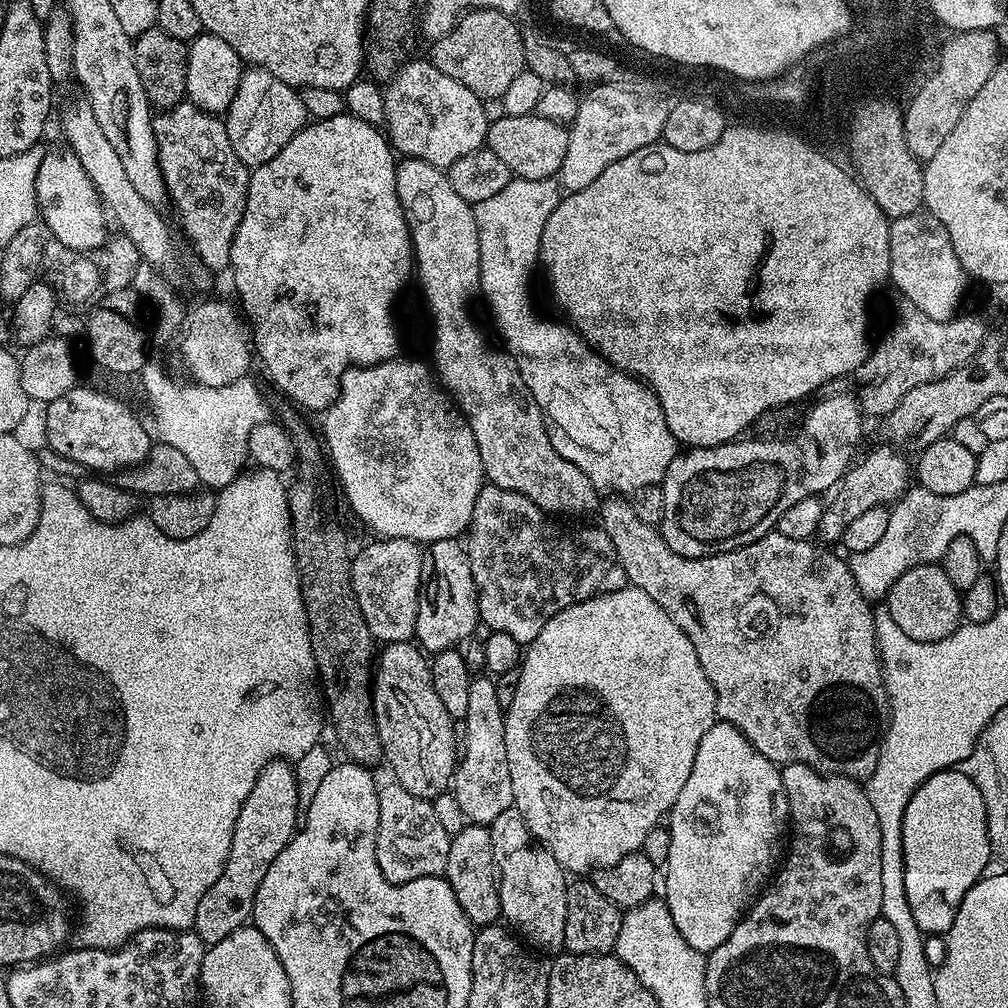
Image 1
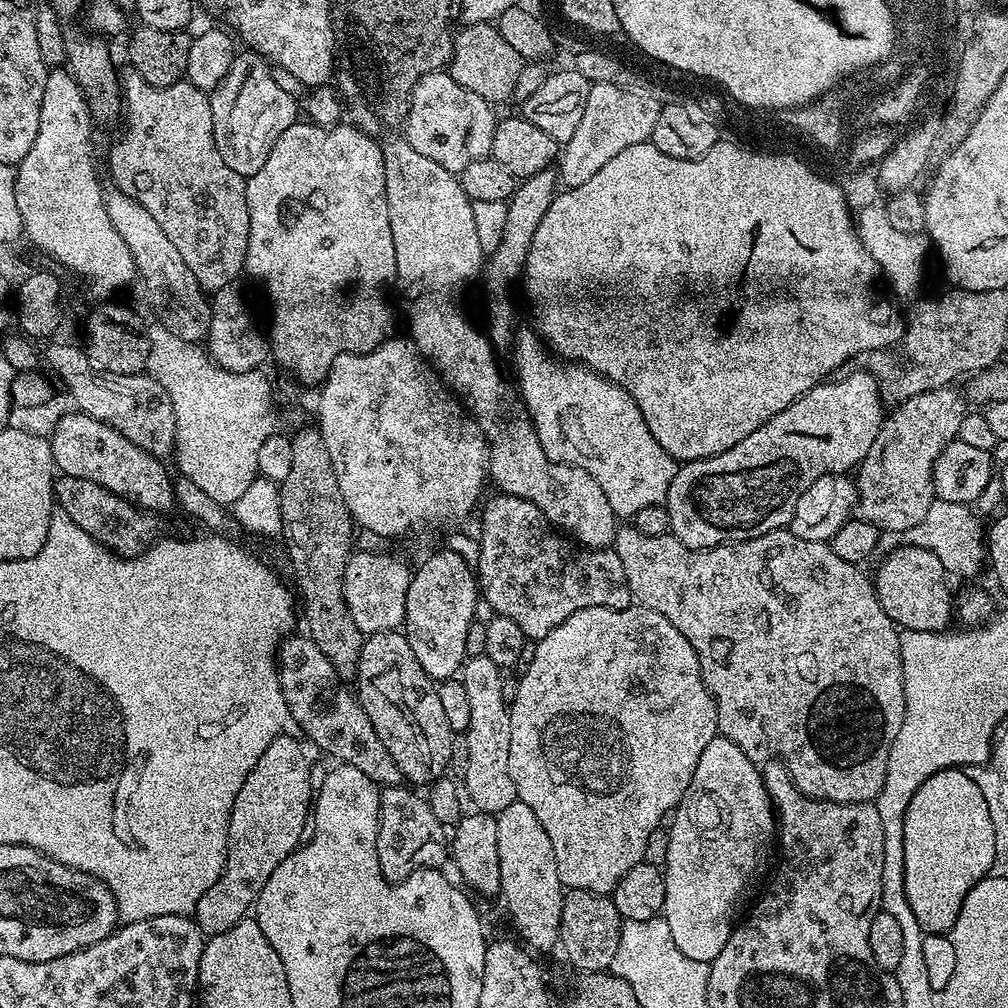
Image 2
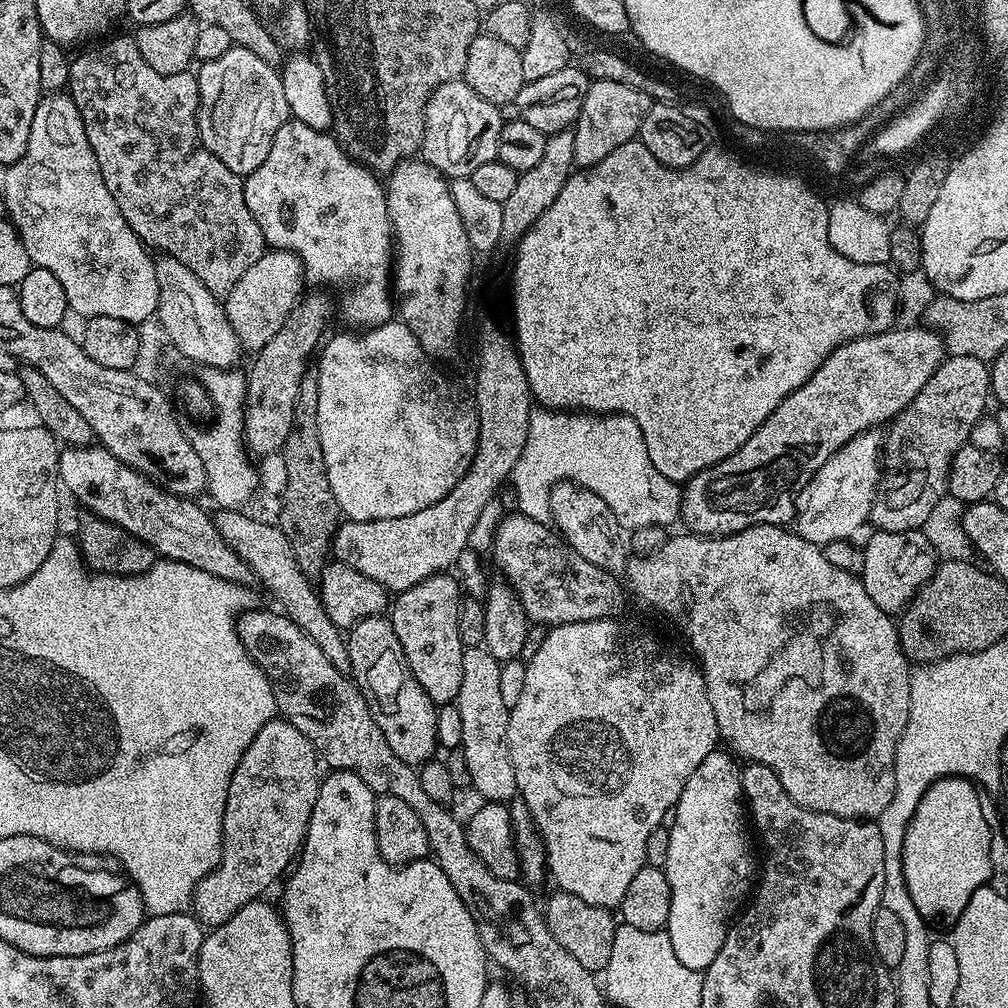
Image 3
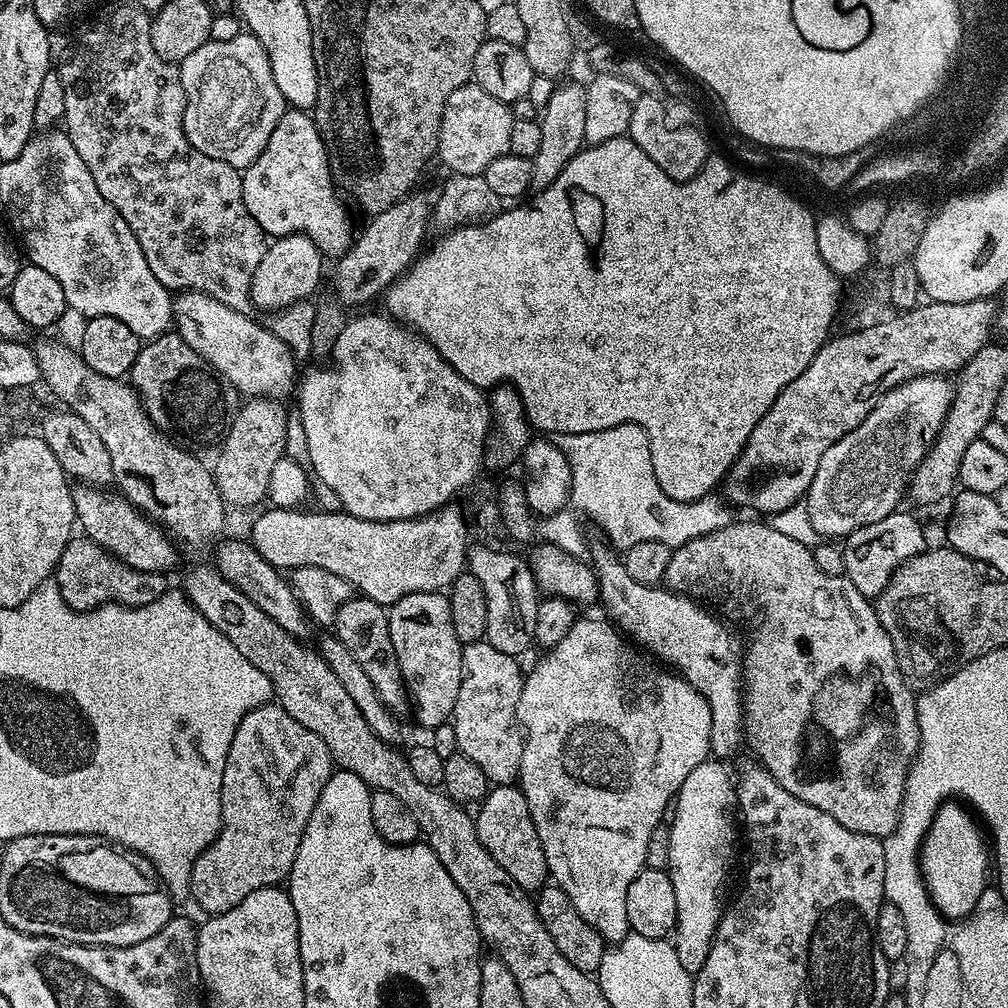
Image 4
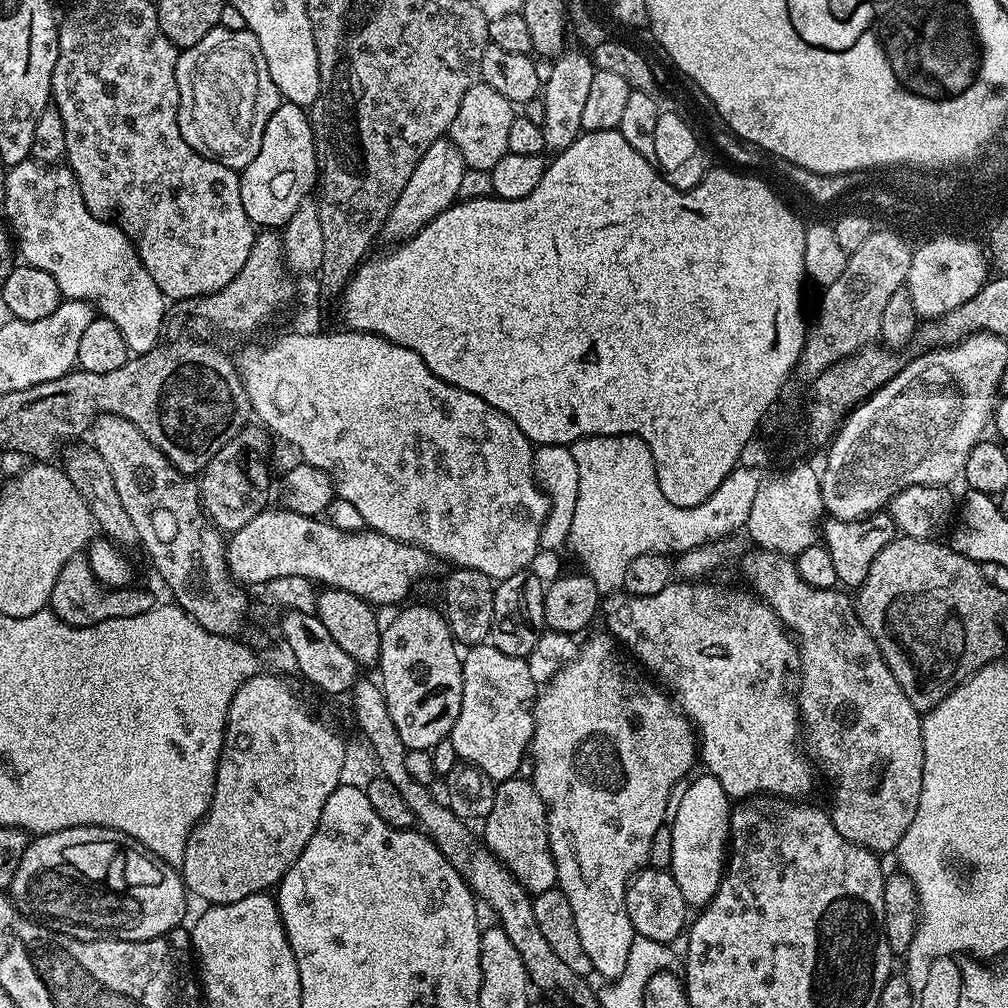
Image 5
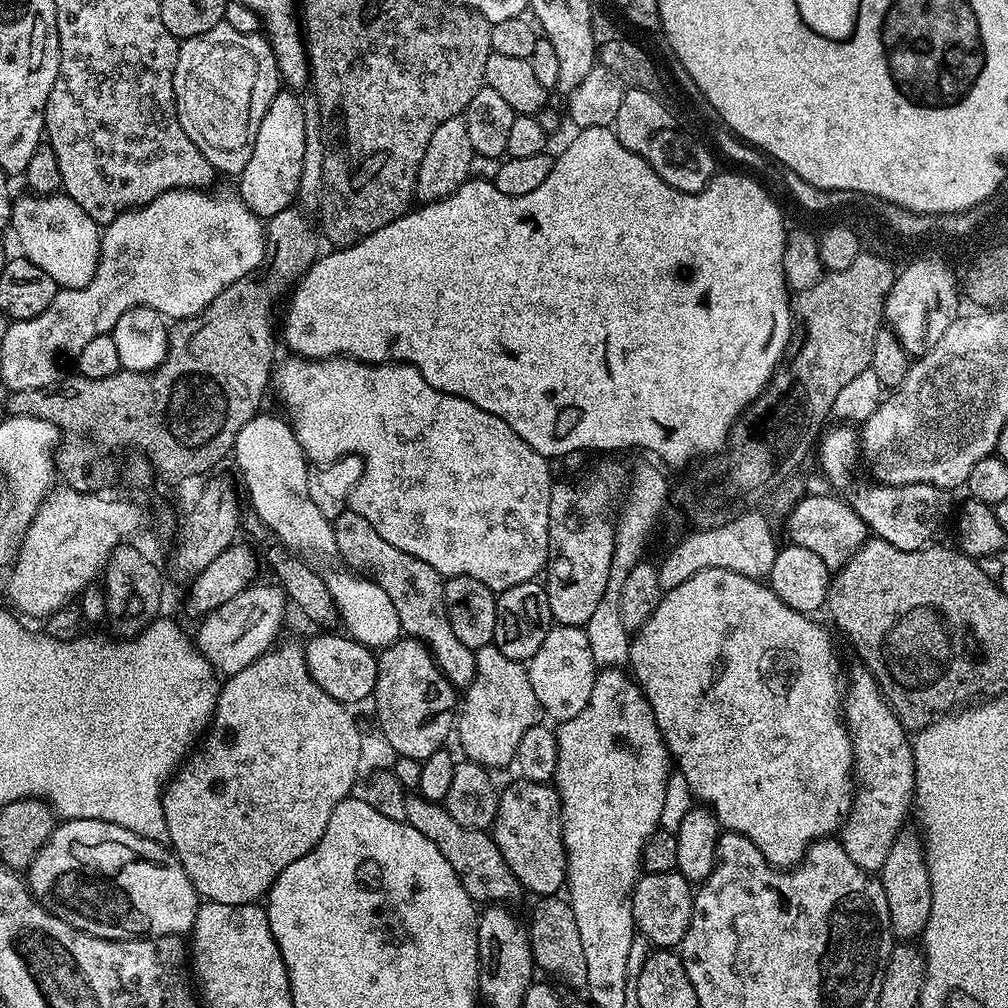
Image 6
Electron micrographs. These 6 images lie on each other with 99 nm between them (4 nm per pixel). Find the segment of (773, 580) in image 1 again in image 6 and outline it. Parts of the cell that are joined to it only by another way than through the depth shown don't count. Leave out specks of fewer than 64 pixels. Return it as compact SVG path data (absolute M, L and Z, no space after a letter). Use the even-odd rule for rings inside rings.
M867 670L861 671L861 676L851 685L846 688L846 695L842 701L843 704L843 719L846 721L848 736L852 739L852 759L854 761L854 780L858 787L854 792L854 799L852 801L852 809L848 811L844 818L842 827L838 832L838 839L840 845L846 850L846 854L850 854L850 859L858 865L864 872L871 872L873 874L879 873L882 862L886 862L886 854L890 854L890 846L894 846L894 838L898 838L898 834L905 827L904 819L910 816L910 809L914 804L914 793L916 791L916 767L914 766L914 758L912 757L912 740L910 739L909 729L902 726L902 722L894 714L894 710L884 700L884 695L880 693L880 688L876 684L876 679L871 676Z

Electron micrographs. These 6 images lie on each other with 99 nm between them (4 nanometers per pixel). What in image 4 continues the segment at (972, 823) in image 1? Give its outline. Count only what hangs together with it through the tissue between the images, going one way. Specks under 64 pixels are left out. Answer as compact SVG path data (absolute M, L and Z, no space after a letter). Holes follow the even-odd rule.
M944 801L935 818L931 822L930 830L920 848L920 872L927 886L928 896L932 904L944 919L960 920L976 898L990 900L990 886L994 876L990 876L1000 866L1000 849L991 844L989 839L973 816L973 813L959 801Z

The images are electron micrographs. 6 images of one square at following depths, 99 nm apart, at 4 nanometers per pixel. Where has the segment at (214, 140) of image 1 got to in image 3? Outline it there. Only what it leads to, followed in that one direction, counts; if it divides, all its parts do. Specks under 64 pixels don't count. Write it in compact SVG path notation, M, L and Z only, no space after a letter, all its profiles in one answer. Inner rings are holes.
M131 35L116 36L97 48L85 47L80 57L73 59L70 63L70 78L68 79L67 91L72 97L74 106L78 106L78 114L82 114L82 126L86 126L86 138L90 142L90 150L94 150L94 158L98 158L98 170L102 170L102 182L106 182L106 190L110 190L114 202L118 202L118 210L122 210L122 218L134 230L134 234L149 249L165 256L173 256L197 276L209 290L217 294L227 294L234 286L234 282L246 272L258 258L262 258L266 251L264 235L258 230L258 222L254 222L254 214L246 206L246 194L244 193L244 180L226 162L222 162L210 151L200 138L200 131L196 125L196 115L200 105L198 94L198 82L196 72L189 70L178 74L158 74L146 58L138 50L135 39Z

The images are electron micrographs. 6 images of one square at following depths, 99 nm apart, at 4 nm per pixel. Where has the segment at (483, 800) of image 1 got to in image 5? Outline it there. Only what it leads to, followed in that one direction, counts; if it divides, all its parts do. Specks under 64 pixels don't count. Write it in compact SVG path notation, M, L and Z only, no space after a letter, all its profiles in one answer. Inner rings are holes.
M490 642L471 645L471 647L469 647L467 651L463 653L462 663L464 666L464 669L462 670L462 710L458 710L458 722L454 722L454 726L452 727L452 735L450 737L454 742L454 750L456 751L457 757L459 757L463 763L473 764L478 770L482 770L482 774L486 774L491 780L499 782L502 780L513 779L513 777L519 773L516 771L519 770L520 763L523 762L524 756L526 760L526 757L530 752L532 731L534 730L532 706L538 695L538 683L536 678L531 676L525 657L502 654L502 650L498 650Z

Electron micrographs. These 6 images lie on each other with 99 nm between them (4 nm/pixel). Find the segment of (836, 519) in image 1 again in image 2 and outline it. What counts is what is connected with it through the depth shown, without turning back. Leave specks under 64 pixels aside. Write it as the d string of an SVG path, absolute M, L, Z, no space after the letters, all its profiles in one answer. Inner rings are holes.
M949 386L911 396L910 399L895 405L885 415L884 422L878 430L878 438L874 438L870 450L866 450L866 458L860 461L858 471L854 476L858 489L854 509L855 519L870 522L885 533L903 534L928 517L930 506L936 499L932 481L932 471L936 465L936 459L951 440L959 437L962 422L970 411L970 404L965 393L961 389L959 392L958 389L959 387Z

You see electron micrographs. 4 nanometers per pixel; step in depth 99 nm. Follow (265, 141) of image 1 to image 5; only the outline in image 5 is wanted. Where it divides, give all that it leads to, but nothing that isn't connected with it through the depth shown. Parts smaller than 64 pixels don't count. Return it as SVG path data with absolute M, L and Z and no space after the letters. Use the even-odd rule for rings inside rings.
M219 26L210 30L210 34L206 34L206 38L202 38L202 42L183 49L177 55L176 81L178 82L178 130L185 142L194 150L198 150L198 154L222 162L222 166L242 170L250 162L254 162L254 154L258 154L258 146L262 146L262 134L266 134L266 122L270 122L270 114L274 114L274 110L278 110L278 106L282 102L278 86L274 86L274 78L270 78L270 70L266 70L266 58L262 54L262 46L258 46L258 38L254 38L254 34L247 30L235 32Z

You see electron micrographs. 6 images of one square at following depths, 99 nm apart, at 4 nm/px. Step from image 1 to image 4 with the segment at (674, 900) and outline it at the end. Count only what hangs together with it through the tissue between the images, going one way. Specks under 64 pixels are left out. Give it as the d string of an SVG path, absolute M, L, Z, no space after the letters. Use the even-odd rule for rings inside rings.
M709 758L689 774L686 782L682 782L679 792L676 793L672 820L670 816L670 852L666 871L674 882L674 898L678 898L674 943L678 962L682 962L682 966L686 966L686 970L693 974L702 970L706 954L710 954L716 927L726 907L724 887L728 884L728 871L732 868L732 855L736 852L736 836L738 840L738 805L734 776L720 764L723 763L719 759Z

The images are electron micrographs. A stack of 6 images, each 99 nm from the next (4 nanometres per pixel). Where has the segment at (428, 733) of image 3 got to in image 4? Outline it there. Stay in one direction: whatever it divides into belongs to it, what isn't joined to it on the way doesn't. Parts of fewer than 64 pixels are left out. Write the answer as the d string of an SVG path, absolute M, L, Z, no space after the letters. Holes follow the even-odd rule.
M361 594L353 595L351 600L346 601L338 610L334 634L354 654L355 660L361 664L362 670L378 692L378 698L388 707L393 714L410 704L407 688L404 687L404 679L400 673L400 667L394 654L394 642L390 642L390 630L388 629L388 608L380 605L371 598Z

